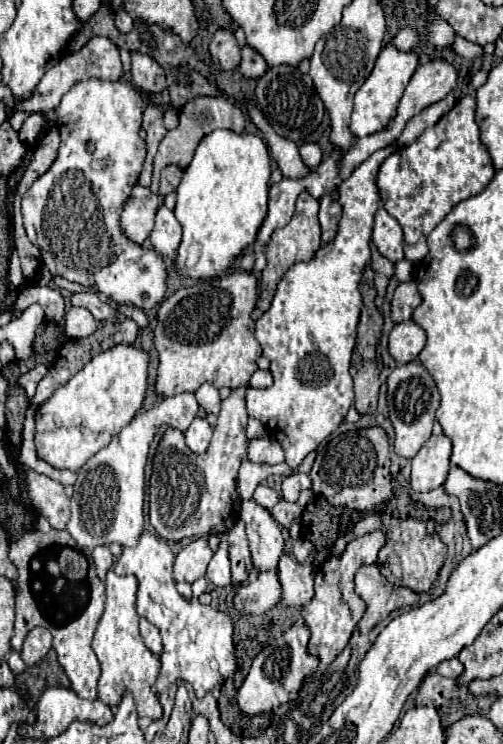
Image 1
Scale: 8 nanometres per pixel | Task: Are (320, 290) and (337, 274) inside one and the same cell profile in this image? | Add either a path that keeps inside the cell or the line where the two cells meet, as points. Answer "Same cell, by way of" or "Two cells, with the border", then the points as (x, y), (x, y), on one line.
Same cell, by way of (317, 288)

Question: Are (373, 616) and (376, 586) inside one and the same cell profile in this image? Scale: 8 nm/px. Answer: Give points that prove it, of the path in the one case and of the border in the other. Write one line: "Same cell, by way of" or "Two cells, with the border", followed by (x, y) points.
Same cell, by way of (378, 601)

